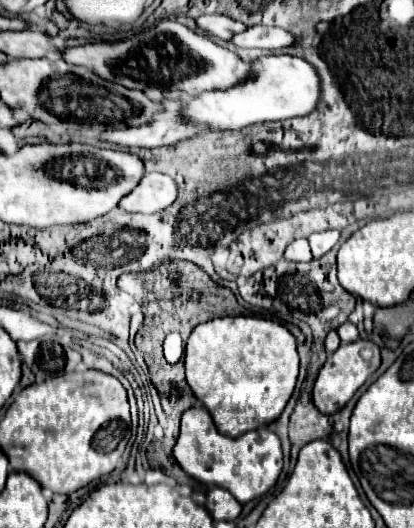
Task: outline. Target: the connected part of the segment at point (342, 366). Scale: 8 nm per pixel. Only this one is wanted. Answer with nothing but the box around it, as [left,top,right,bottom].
[314,340,380,414]

